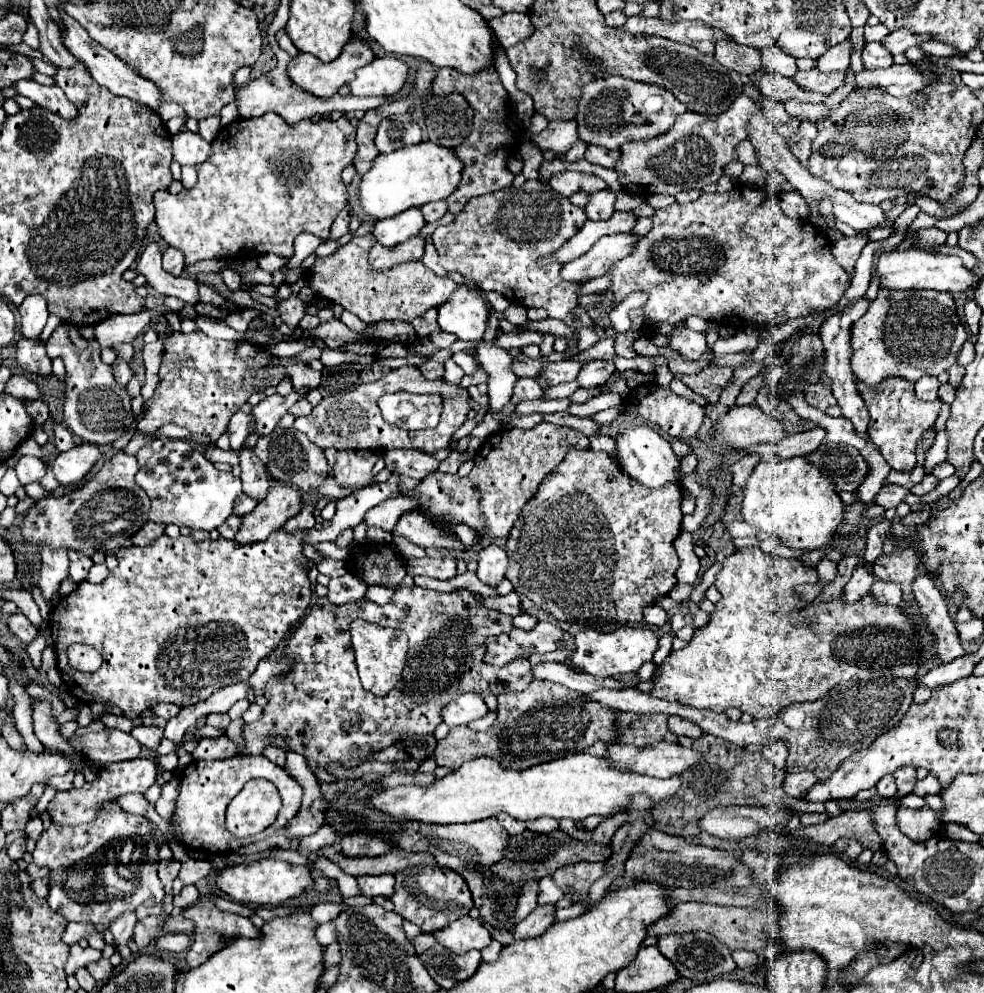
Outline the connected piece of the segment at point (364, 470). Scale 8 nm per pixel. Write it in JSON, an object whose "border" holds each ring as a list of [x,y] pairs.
{"border":[[[343,450],[337,454],[333,478],[339,486],[357,492],[373,480],[371,468],[377,462],[377,458],[379,454],[373,450]]]}

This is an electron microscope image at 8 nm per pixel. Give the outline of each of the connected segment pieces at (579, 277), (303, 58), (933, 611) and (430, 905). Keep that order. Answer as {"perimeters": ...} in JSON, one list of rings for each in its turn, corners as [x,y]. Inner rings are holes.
{"perimeters":[[[[631,234],[605,236],[587,254],[583,254],[573,262],[563,264],[561,278],[565,278],[567,282],[585,282],[603,276],[617,260],[625,258],[633,250],[635,242],[637,236]]],[[[351,38],[351,40],[345,44],[345,48],[343,48],[343,52],[339,54],[339,58],[333,60],[333,62],[327,62],[327,64],[321,62],[319,58],[315,58],[315,56],[311,56],[311,54],[297,54],[297,56],[291,58],[289,64],[287,64],[287,76],[289,76],[289,80],[291,80],[295,86],[299,86],[301,90],[305,90],[305,92],[309,92],[309,94],[313,94],[313,96],[333,96],[333,94],[339,90],[339,86],[343,86],[345,82],[353,80],[353,74],[355,74],[357,68],[369,64],[373,58],[375,58],[375,56],[373,56],[371,48],[369,48],[363,40]]],[[[917,576],[913,580],[913,594],[921,606],[921,614],[927,618],[929,628],[935,634],[935,650],[943,662],[951,662],[966,654],[959,644],[959,634],[953,620],[947,614],[947,606],[939,590],[929,576]]],[[[415,866],[395,874],[395,892],[391,900],[395,904],[395,912],[401,914],[405,920],[417,924],[423,932],[435,932],[439,928],[445,928],[453,920],[469,914],[473,906],[471,892],[461,874],[449,868],[441,870],[429,866]]]]}

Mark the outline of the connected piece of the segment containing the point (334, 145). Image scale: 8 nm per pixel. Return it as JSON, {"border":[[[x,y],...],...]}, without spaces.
{"border":[[[267,112],[259,118],[235,120],[221,128],[213,140],[211,156],[197,166],[199,180],[191,190],[179,194],[167,190],[155,192],[157,230],[169,246],[179,248],[185,254],[187,264],[197,264],[201,260],[251,258],[267,252],[291,258],[297,234],[311,232],[323,240],[329,238],[333,220],[345,208],[341,170],[353,164],[355,152],[355,126],[347,118],[325,118],[317,124],[311,120],[287,124],[279,114]]]}

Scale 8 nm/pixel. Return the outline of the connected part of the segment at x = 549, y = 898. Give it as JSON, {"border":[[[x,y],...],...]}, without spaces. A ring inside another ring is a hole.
{"border":[[[546,876],[539,881],[538,905],[556,903],[564,897],[562,890],[550,878],[552,876]]]}

